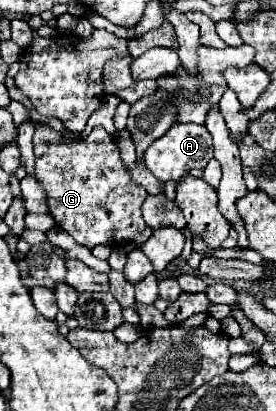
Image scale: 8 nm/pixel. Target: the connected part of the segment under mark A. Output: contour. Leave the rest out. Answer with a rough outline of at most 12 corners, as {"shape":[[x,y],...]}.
{"shape":[[174,122],[148,146],[146,168],[180,180],[212,158],[202,124]]}

